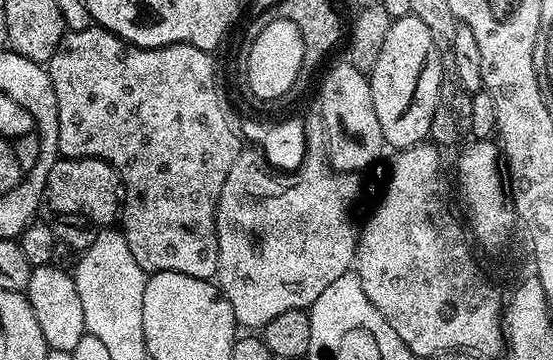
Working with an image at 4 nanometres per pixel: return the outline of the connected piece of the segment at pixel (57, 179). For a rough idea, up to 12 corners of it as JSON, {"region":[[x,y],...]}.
{"region":[[98,157],[51,167],[54,214],[109,227],[123,208],[121,175]]}

